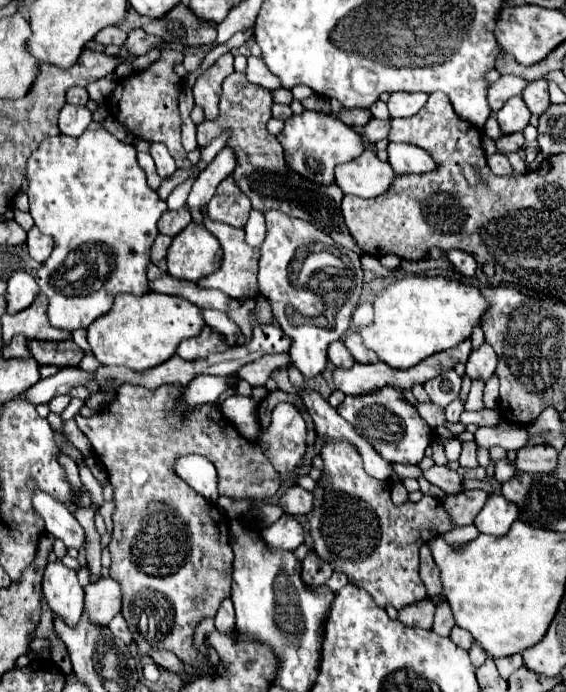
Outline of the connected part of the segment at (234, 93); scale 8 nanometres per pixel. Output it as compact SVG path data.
M231 73L223 81L219 115L215 119L205 119L203 123L197 125L197 145L207 147L221 133L229 133L227 147L237 157L237 167L231 177L239 185L239 189L251 199L253 209L261 213L269 209L279 209L287 215L311 221L321 231L331 235L337 245L353 249L355 253L363 255L363 251L357 249L355 241L349 237L349 231L345 229L345 221L341 215L343 191L335 183L321 185L309 181L287 165L281 143L265 127L267 121L271 119L271 107L273 107L273 97L269 89L249 83L243 73Z

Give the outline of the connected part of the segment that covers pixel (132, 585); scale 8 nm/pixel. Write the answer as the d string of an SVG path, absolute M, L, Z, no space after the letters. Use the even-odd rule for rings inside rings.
M123 383L111 403L107 403L93 417L77 415L75 421L79 429L87 435L93 445L93 451L101 459L101 463L109 473L109 481L115 491L115 531L109 543L111 549L111 575L121 581L123 587L123 617L133 633L137 647L149 655L151 651L171 651L183 663L199 669L203 673L213 673L209 665L209 657L203 655L195 643L195 627L205 617L215 617L221 601L231 593L231 573L233 573L233 549L229 543L229 528L225 517L217 507L205 501L195 489L192 489L173 471L173 461L177 453L195 453L209 459L219 475L219 493L231 499L251 499L263 501L273 497L279 489L279 475L275 473L269 459L261 453L261 449L253 447L247 439L235 435L237 429L223 417L219 407L205 405L205 409L197 409L193 413L193 421L189 421L189 429L169 429L165 421L161 421L161 409L165 409L165 401L177 393L175 385L161 385L157 389L147 389L141 385Z

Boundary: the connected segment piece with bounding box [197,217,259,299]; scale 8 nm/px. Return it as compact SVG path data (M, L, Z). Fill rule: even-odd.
M209 217L203 223L221 243L223 247L223 263L221 269L215 271L213 275L201 279L197 285L201 285L203 289L219 289L229 297L251 297L255 299L259 295L257 289L257 261L259 261L259 249L253 249L245 243L245 231L243 229L229 229L227 225L217 225L215 221L209 221Z

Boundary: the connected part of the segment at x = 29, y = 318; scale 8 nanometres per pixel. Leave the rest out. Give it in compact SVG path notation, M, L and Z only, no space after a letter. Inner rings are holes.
M43 293L37 295L37 299L33 301L33 305L29 305L27 309L9 315L3 313L1 315L1 325L3 325L3 345L9 345L9 341L15 335L25 335L29 339L37 339L37 341L65 341L71 335L61 331L61 329L53 329L45 317L45 309L47 309L47 297Z

